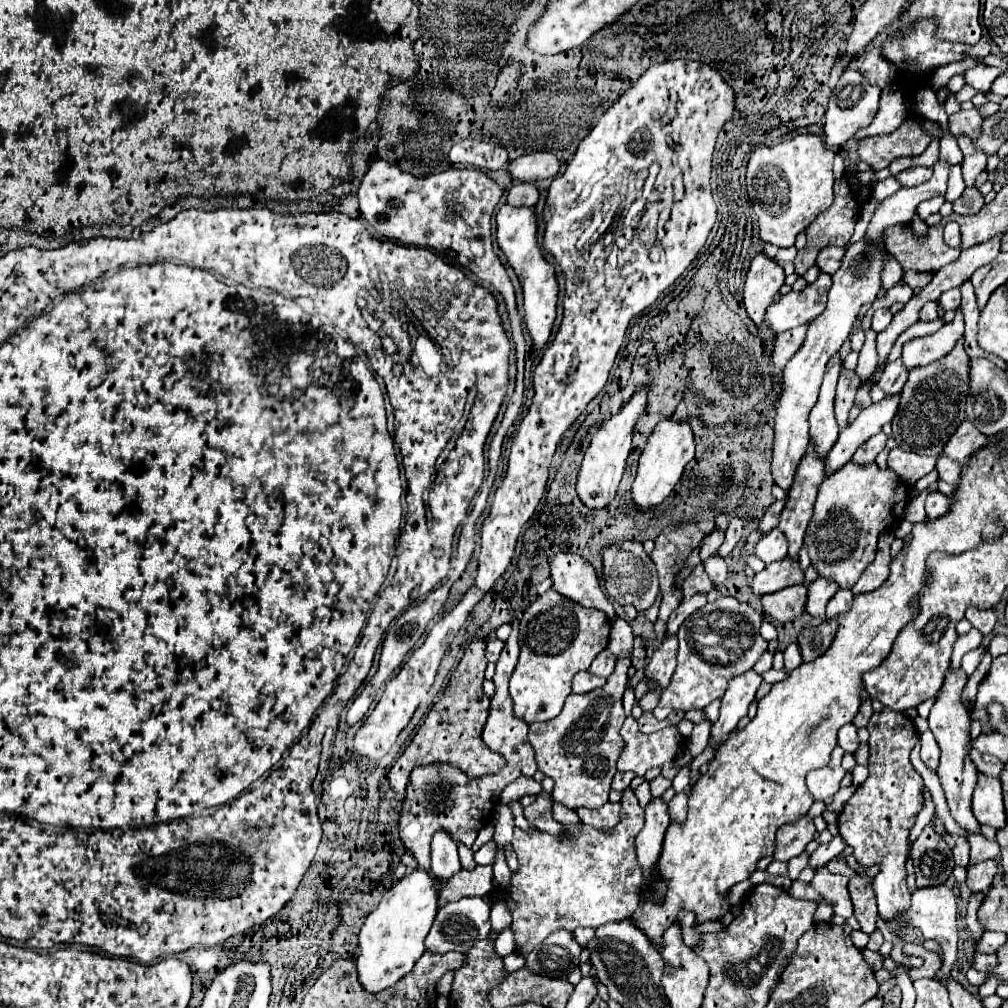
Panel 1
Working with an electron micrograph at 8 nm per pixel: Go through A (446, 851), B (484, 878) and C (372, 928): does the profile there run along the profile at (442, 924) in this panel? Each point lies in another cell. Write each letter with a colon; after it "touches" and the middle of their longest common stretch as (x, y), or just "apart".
A: apart
B: touches (463, 897)
C: touches (430, 928)

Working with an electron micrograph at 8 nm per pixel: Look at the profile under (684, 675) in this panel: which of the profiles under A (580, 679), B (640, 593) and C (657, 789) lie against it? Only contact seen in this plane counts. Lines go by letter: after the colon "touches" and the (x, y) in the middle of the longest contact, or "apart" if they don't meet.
A: apart
B: apart
C: apart

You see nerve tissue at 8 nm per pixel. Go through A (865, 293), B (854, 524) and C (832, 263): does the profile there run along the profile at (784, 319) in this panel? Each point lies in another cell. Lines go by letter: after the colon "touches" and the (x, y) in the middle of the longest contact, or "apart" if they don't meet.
A: touches (826, 302)
B: apart
C: touches (826, 273)

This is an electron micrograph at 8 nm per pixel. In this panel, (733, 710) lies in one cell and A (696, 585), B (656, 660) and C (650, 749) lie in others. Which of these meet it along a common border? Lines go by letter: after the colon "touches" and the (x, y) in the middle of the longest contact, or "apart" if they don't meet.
A: apart
B: apart
C: apart

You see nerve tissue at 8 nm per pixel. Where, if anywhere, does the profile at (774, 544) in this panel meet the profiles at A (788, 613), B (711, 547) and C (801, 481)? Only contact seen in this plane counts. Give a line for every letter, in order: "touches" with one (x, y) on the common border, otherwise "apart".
A: apart
B: apart
C: touches (785, 540)

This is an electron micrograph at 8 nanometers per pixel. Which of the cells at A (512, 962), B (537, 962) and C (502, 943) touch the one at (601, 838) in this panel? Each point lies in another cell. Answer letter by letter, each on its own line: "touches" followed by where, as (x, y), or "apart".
A: touches (519, 954)
B: touches (547, 938)
C: touches (513, 938)

